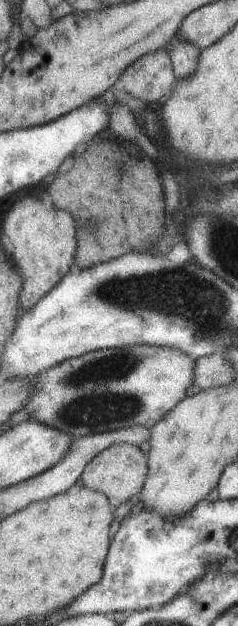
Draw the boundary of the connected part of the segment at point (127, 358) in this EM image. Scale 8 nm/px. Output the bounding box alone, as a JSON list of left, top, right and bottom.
[23,345,193,438]

